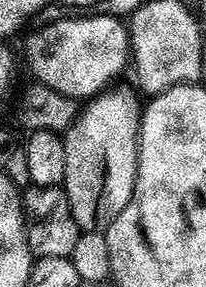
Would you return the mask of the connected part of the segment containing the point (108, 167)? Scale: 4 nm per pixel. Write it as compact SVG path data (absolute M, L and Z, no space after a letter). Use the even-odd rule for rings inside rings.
M108 88L95 95L80 109L75 123L63 134L65 144L65 180L63 191L71 205L80 231L102 231L129 204L135 187L135 173L139 159L140 95L131 90Z

